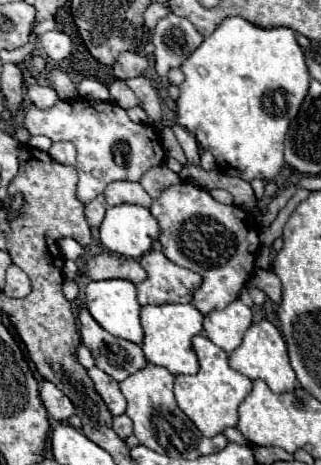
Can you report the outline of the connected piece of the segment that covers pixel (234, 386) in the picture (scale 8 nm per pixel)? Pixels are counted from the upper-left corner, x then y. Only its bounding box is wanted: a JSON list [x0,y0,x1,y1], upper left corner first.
[175,334,251,434]

